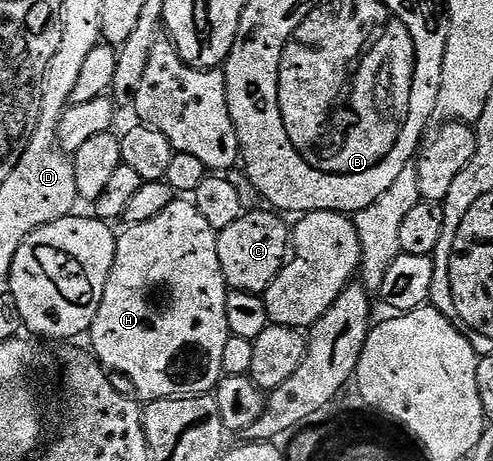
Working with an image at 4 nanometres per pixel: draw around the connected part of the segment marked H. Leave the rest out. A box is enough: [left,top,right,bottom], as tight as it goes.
[87,197,230,403]

